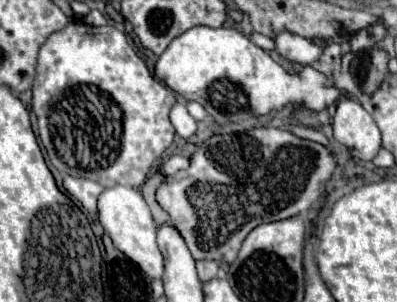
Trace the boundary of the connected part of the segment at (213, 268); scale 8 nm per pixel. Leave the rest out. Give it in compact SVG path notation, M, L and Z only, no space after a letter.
M196 261L196 269L198 269L200 281L210 281L218 273L218 265L214 261Z

